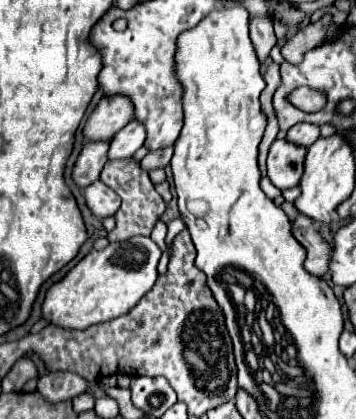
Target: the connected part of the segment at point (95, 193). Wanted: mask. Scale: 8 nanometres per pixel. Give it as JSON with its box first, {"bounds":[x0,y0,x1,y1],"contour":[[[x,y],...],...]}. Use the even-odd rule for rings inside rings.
{"bounds":[85,180,121,218],"contour":[[[97,180],[85,188],[85,200],[87,200],[87,206],[91,208],[91,212],[99,218],[113,216],[121,206],[121,198],[101,180]]]}

